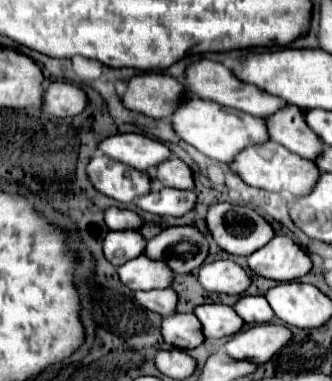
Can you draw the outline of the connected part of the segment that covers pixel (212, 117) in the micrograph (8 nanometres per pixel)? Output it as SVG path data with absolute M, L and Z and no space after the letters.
M197 97L181 101L171 117L171 123L187 143L191 143L207 157L217 159L225 165L233 165L239 151L243 151L245 147L269 141L269 133L263 117L251 117L249 113L239 113L223 105L215 105L215 101L203 101Z

